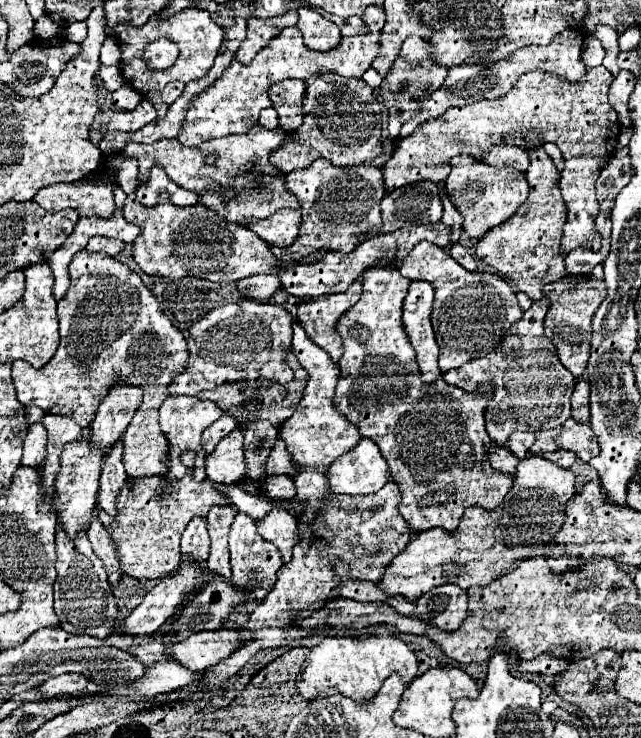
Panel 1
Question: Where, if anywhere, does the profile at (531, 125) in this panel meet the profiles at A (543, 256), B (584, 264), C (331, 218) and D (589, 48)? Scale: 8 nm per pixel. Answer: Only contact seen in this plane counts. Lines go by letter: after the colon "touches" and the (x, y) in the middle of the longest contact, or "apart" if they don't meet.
A: touches (566, 212)
B: touches (583, 247)
C: touches (382, 180)
D: touches (595, 66)

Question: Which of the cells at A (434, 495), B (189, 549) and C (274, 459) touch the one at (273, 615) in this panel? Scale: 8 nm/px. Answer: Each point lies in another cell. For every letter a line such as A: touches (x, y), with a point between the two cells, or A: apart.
A: touches (340, 411)
B: apart
C: touches (287, 450)

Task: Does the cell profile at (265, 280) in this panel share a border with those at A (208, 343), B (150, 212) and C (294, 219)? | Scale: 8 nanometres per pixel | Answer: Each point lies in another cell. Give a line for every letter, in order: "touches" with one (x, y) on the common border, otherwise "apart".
A: touches (254, 300)
B: touches (255, 273)
C: apart

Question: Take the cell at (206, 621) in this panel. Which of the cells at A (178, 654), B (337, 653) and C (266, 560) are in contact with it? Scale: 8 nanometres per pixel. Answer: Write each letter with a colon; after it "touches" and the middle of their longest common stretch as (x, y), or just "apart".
A: touches (194, 633)
B: apart
C: touches (240, 589)

